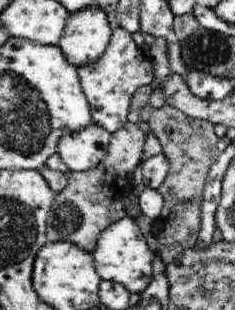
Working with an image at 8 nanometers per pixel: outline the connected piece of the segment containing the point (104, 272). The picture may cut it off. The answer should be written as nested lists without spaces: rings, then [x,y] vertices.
[[[126,216],[103,230],[90,253],[94,257],[95,269],[101,280],[123,284],[131,294],[140,294],[152,280],[153,254],[149,242],[146,241],[145,234],[140,231],[138,224],[130,217]]]

